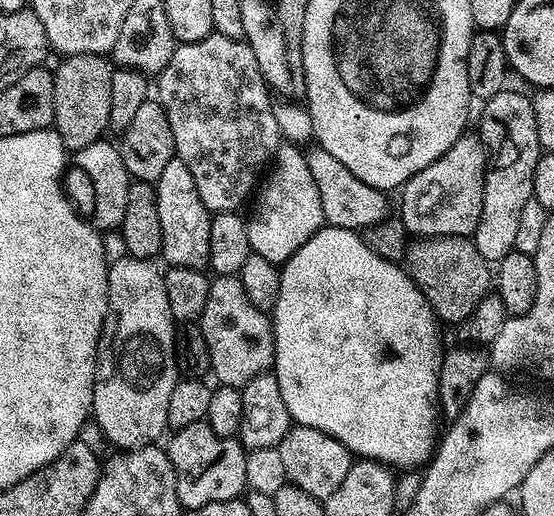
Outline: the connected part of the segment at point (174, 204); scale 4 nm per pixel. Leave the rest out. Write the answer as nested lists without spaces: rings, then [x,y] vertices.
[[[174,156],[171,164],[163,168],[163,176],[159,176],[155,189],[159,204],[159,228],[163,228],[160,257],[166,258],[169,266],[205,270],[211,252],[211,211],[203,204],[203,200],[199,200],[199,191],[195,189],[191,172],[187,172],[187,164]]]

